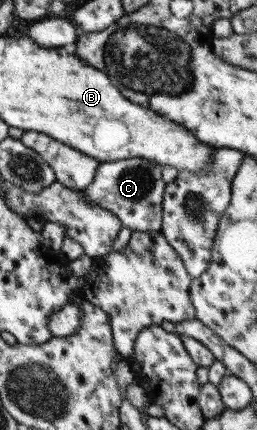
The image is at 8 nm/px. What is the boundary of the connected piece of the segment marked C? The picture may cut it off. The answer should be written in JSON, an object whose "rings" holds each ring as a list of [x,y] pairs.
{"rings":[[[129,157],[118,161],[100,162],[92,183],[81,191],[83,199],[112,212],[130,231],[159,231],[161,228],[161,203],[165,184],[161,178],[161,167],[150,160]]]}

